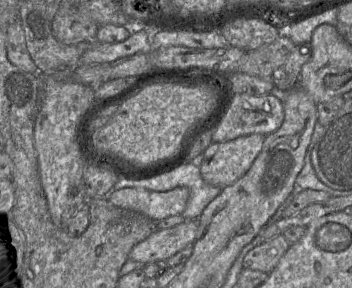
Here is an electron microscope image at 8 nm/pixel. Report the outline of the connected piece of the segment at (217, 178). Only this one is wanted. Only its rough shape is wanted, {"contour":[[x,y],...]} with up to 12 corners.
{"contour":[[265,135],[212,142],[200,172],[210,185],[232,185],[250,169]]}

